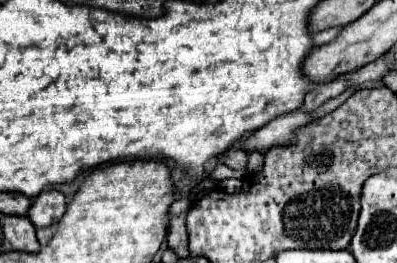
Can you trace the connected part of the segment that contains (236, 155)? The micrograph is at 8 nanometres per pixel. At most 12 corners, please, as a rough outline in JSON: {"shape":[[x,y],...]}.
{"shape":[[235,147],[219,161],[237,171],[247,169],[247,155]]}

